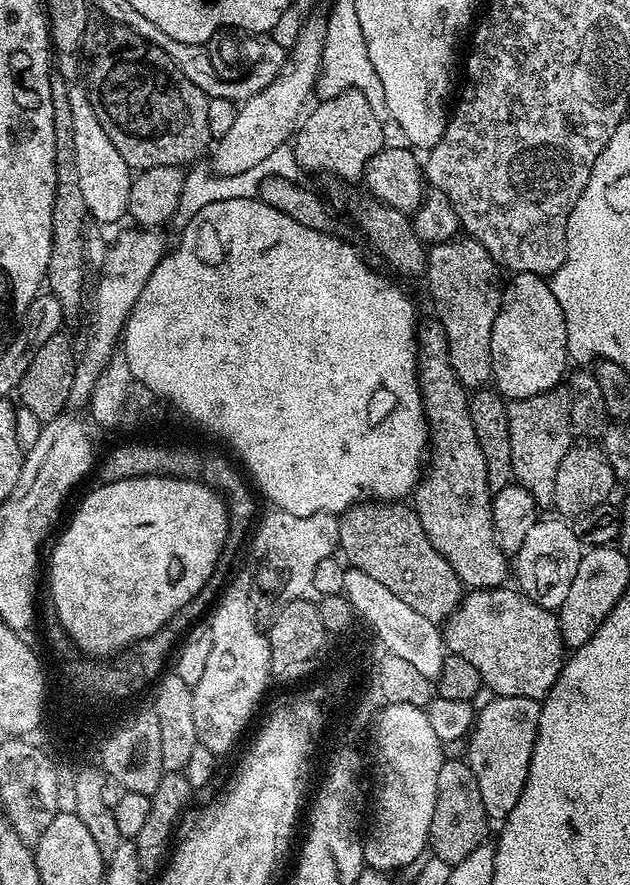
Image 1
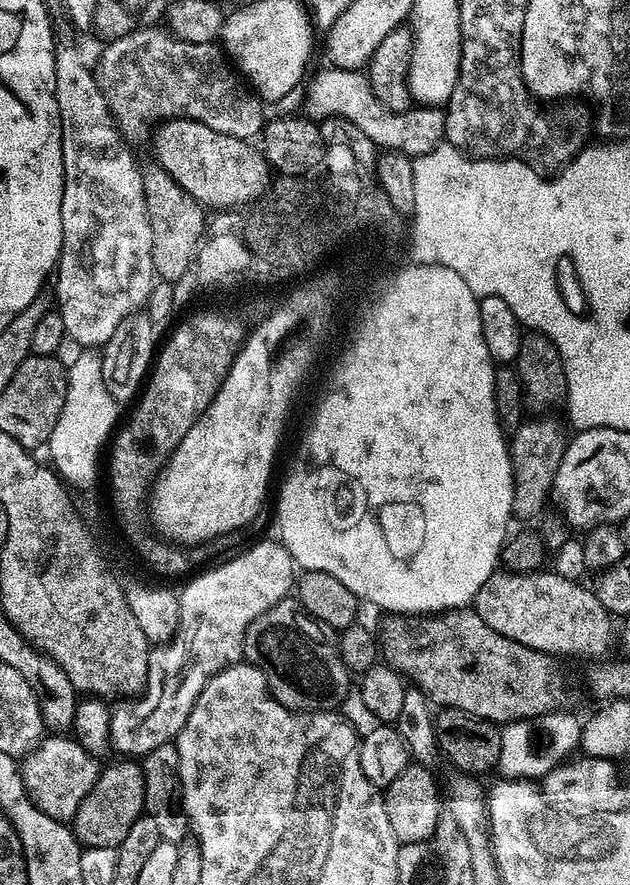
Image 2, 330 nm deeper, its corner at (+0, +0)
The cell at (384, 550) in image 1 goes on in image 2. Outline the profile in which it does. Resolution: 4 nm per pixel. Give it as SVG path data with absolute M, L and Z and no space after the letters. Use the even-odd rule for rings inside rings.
M471 607L450 608L443 612L425 614L422 616L392 614L389 615L387 619L388 621L384 624L384 650L382 646L383 659L386 661L389 668L395 668L396 671L401 674L413 672L413 674L416 675L416 680L414 680L415 687L419 688L433 705L443 706L444 708L457 708L463 712L469 712L471 716L480 716L483 720L491 720L500 726L504 726L509 722L516 720L531 720L546 715L549 712L563 709L565 705L567 705L564 703L568 700L568 684L564 681L563 670L560 669L561 661L555 656L549 656L547 652L539 652L530 646L522 646L522 642L514 642L510 638L498 634L498 630L490 630L490 626L486 626L486 622L482 622L480 615Z

